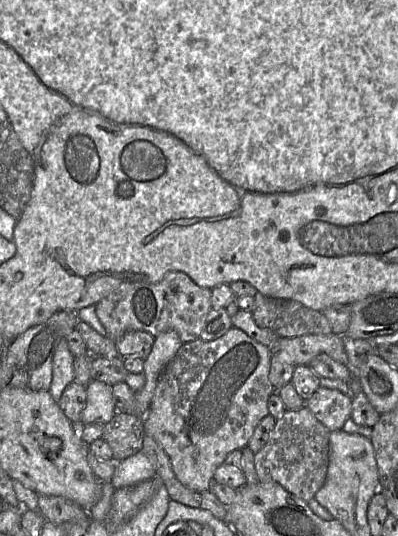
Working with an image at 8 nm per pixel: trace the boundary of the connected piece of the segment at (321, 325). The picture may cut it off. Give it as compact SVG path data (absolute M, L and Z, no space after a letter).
M257 292L251 312L258 327L269 329L280 338L332 333L331 326L321 311L294 300L270 298Z

